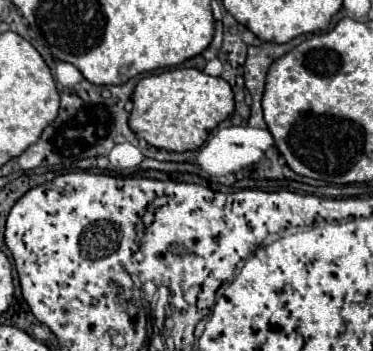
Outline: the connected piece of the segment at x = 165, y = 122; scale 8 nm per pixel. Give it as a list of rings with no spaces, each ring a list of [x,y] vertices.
[[[174,68],[138,82],[132,94],[134,108],[130,112],[130,128],[148,144],[168,150],[198,150],[208,134],[234,112],[234,94],[224,78],[214,78],[196,68]]]

